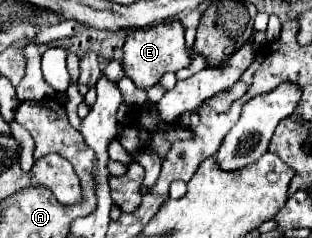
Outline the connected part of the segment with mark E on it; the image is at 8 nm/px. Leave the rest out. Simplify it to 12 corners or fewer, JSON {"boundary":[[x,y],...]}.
{"boundary":[[179,20],[129,30],[125,76],[149,90],[191,56]]}

